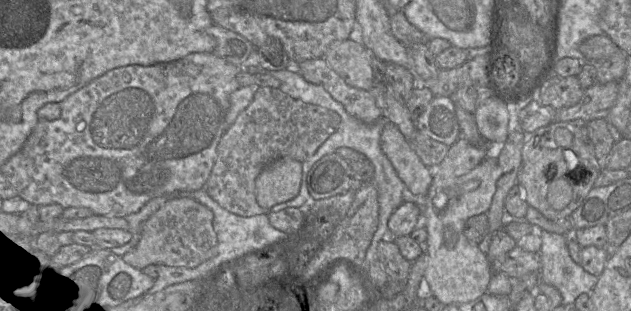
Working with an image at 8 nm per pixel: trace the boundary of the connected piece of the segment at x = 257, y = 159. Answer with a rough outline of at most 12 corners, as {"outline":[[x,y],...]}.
{"outline":[[259,87],[221,137],[204,189],[242,217],[267,214],[255,180],[304,162],[334,111]]}

